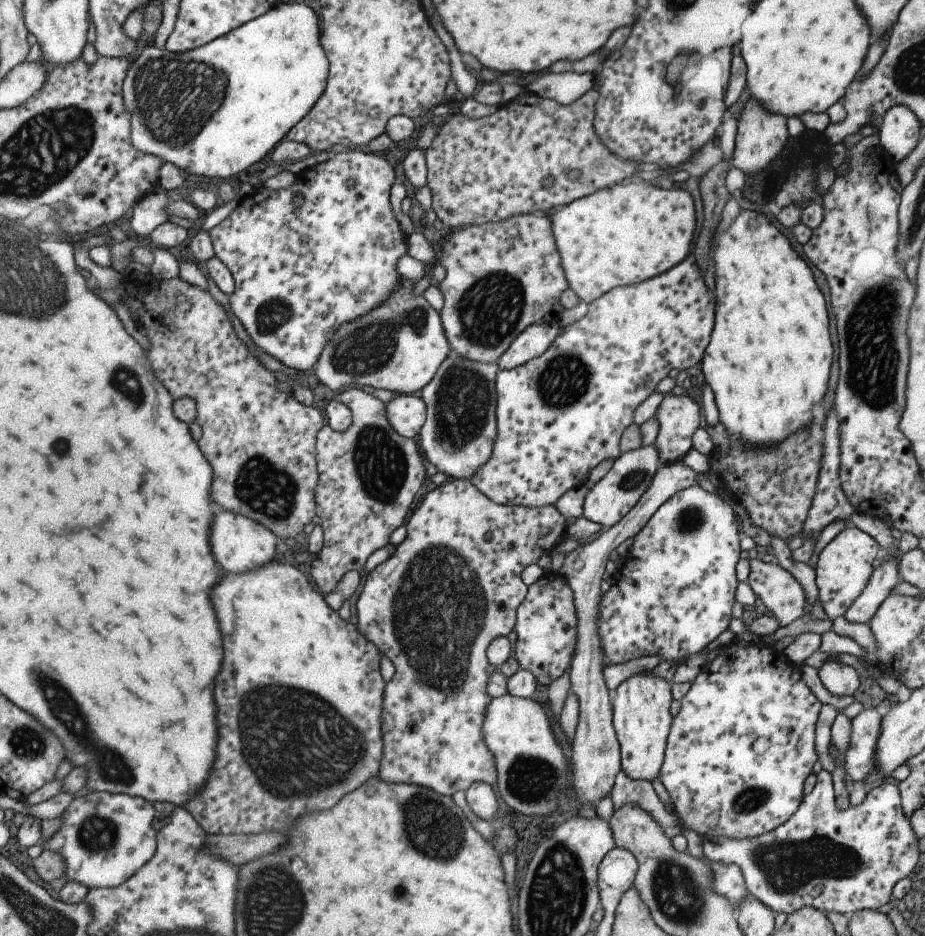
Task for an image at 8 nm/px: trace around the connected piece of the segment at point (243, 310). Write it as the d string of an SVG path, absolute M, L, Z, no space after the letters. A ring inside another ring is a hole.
M360 149L338 151L331 160L302 171L291 188L271 190L262 185L253 189L239 201L233 212L210 230L209 234L213 240L216 257L225 262L225 266L231 270L231 274L235 278L235 293L230 295L231 312L240 321L240 324L243 324L255 344L267 355L274 357L286 367L310 375L312 368L319 363L319 358L323 355L323 350L329 344L329 340L334 336L335 330L339 330L339 324L343 326L351 320L366 316L371 310L378 308L379 304L383 304L391 296L391 292L397 288L402 276L397 270L397 264L399 264L401 256L411 253L411 247L409 237L401 230L401 224L397 222L393 204L391 204L391 188L393 188L395 180L397 181L397 174L395 174L393 166L377 153L368 153ZM349 180L355 180L357 184L349 186L347 184ZM296 194L301 196L301 201L297 205L293 201Z

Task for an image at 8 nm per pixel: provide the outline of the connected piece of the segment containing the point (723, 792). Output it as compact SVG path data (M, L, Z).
M730 643L720 648L718 656L707 663L691 681L687 694L680 699L679 712L672 718L669 733L666 737L663 763L659 766L659 782L666 790L670 803L673 804L675 816L680 826L697 833L701 838L711 836L723 836L723 838L755 838L759 834L765 834L779 824L783 824L801 803L803 797L803 784L809 774L812 774L815 756L813 748L813 736L815 722L822 704L811 694L807 686L800 678L800 668L791 666L783 651L776 651L771 646L757 644L753 646L738 646Z

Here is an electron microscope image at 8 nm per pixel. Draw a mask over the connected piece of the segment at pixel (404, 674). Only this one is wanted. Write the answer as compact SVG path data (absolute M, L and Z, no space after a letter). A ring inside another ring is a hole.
M455 479L448 484L432 489L420 503L419 510L406 525L408 535L397 547L395 554L383 562L373 572L368 574L363 591L357 601L357 617L359 632L377 645L379 651L387 656L396 668L396 673L387 683L385 704L383 712L383 742L386 751L383 752L382 770L380 779L389 784L417 784L421 788L431 788L439 795L451 797L455 792L467 791L473 784L487 782L491 786L497 780L495 772L495 758L487 748L486 722L487 704L492 699L487 693L487 648L491 640L499 636L508 636L513 633L518 608L526 599L528 587L521 582L521 570L527 564L536 564L539 556L551 552L557 542L565 535L565 518L557 512L555 506L525 507L513 504L498 504L490 500L469 480Z

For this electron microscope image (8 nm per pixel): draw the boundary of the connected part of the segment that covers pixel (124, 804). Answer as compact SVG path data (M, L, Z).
M93 792L73 799L60 817L63 818L61 830L51 840L43 840L41 846L43 851L53 850L63 856L66 883L77 880L90 890L119 887L155 856L157 830L153 822L157 810L145 798Z

